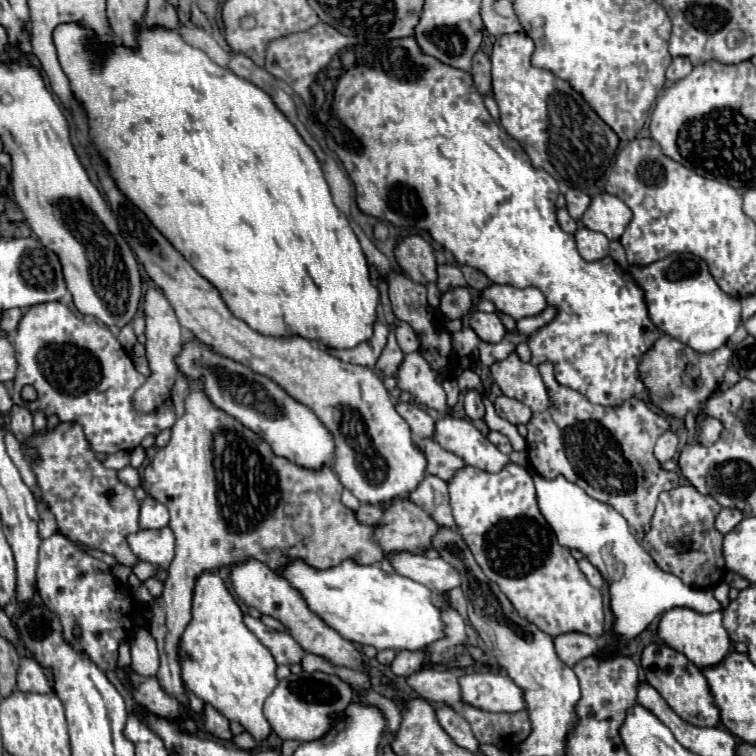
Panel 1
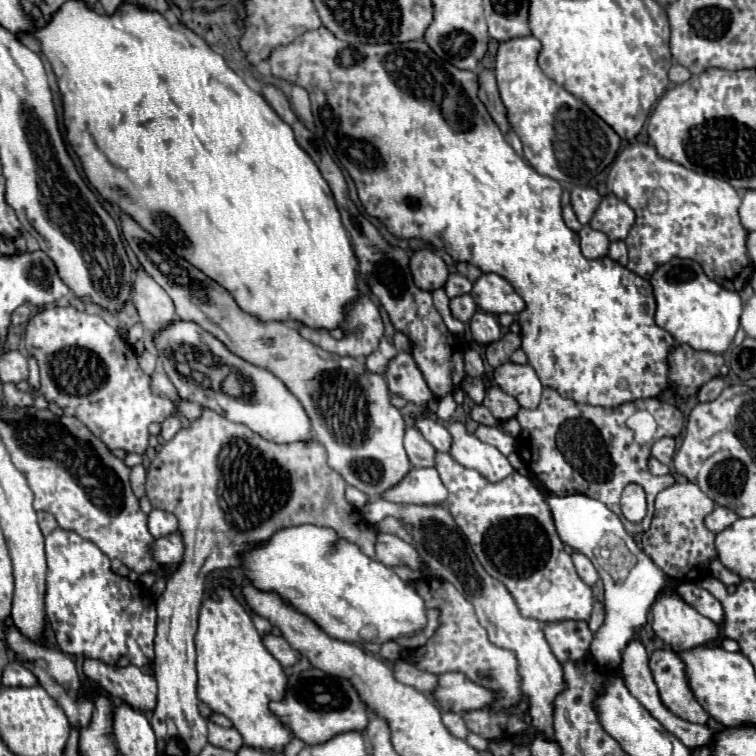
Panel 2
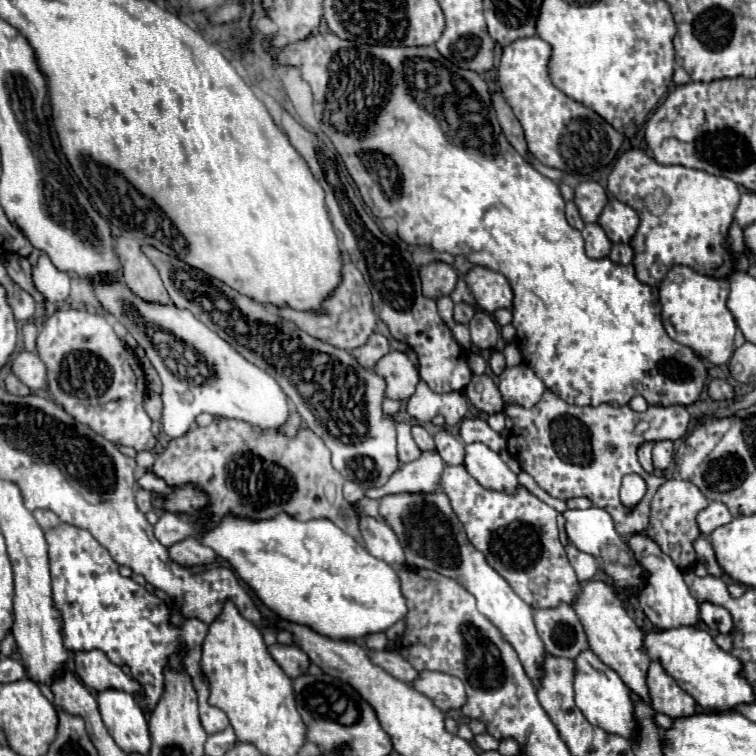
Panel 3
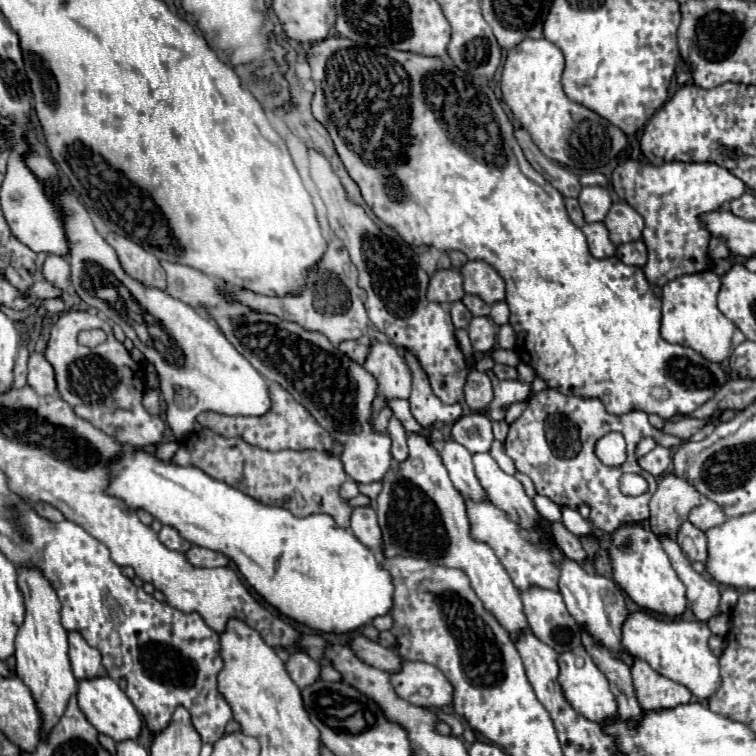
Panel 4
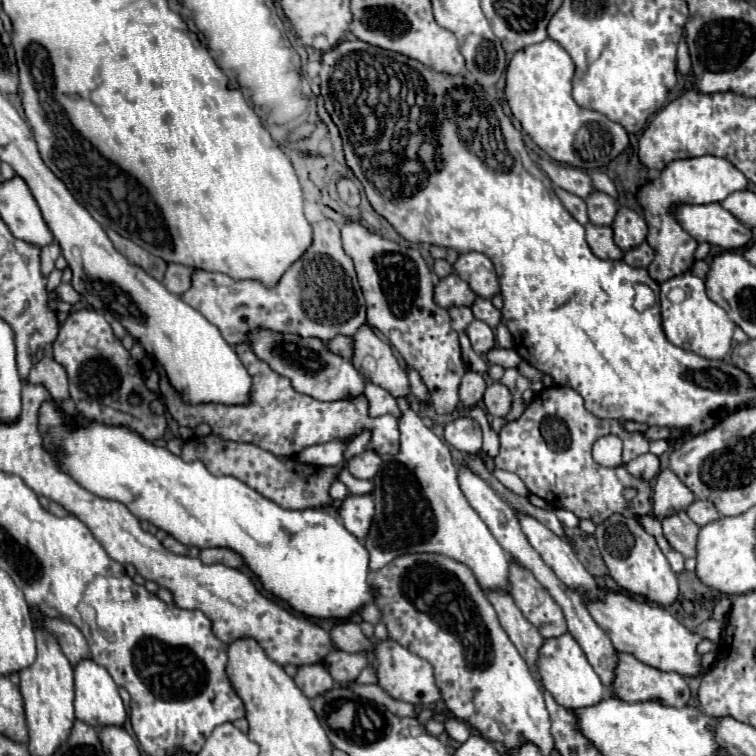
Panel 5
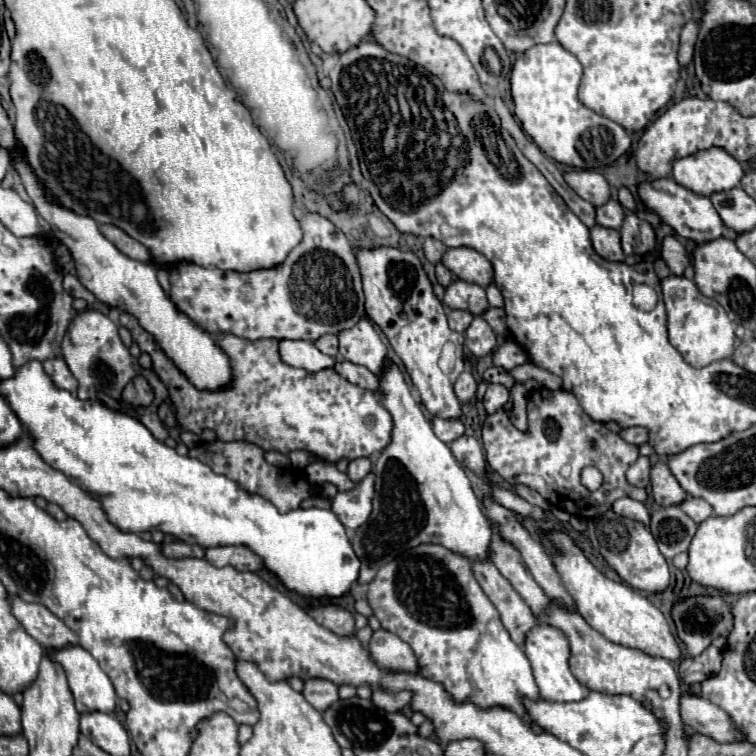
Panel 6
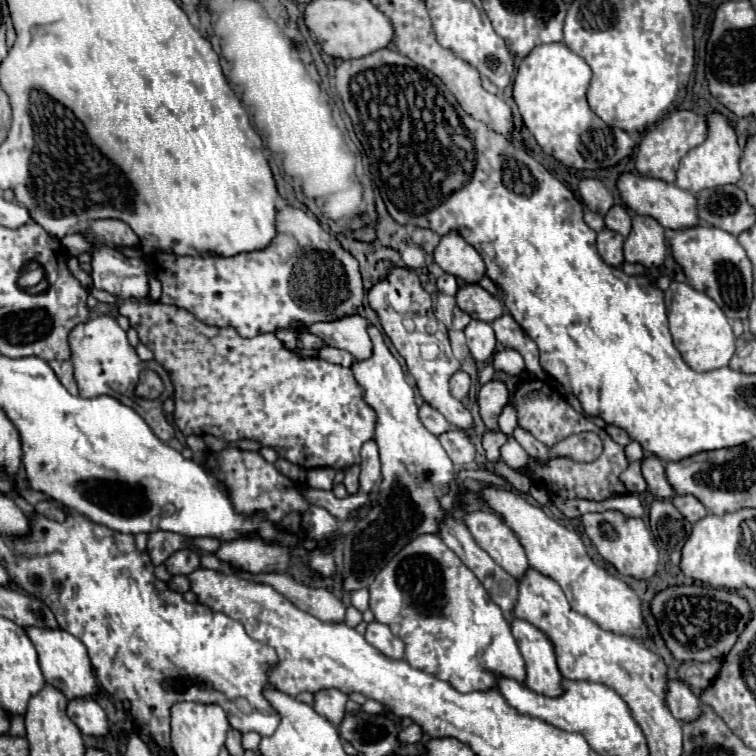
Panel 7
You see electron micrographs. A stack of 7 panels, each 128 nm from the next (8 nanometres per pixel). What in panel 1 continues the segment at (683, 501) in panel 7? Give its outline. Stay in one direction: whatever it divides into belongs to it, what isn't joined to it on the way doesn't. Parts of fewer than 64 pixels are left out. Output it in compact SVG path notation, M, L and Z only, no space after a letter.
M722 508L718 512L718 516L716 516L716 530L720 534L728 534L730 530L734 530L740 524L742 518L744 518L744 514L740 510L736 510L736 508Z

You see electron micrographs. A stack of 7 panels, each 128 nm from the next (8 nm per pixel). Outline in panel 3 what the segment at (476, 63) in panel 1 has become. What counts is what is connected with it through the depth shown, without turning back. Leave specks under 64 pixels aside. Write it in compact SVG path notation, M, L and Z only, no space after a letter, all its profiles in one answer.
M492 94L492 102L494 102L494 108L496 108L496 114L498 114L498 122L508 138L508 142L520 152L520 156L528 156L528 146L526 146L526 140L524 140L524 130L518 122L518 118L512 114L512 108L506 104L506 100L500 96L500 94Z

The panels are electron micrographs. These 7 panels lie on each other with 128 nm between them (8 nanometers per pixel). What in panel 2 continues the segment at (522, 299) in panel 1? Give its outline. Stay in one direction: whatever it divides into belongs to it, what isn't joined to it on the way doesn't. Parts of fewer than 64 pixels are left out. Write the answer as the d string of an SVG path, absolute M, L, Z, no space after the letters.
M482 274L472 288L474 302L488 314L518 314L524 310L524 300L516 294L512 284L498 274Z

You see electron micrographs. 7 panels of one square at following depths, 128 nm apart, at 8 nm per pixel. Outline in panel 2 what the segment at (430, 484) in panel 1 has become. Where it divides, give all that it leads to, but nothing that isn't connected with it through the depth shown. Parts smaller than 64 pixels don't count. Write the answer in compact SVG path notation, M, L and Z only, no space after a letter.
M412 468L400 484L388 488L388 492L382 492L380 496L390 502L442 504L448 498L448 490L444 488L436 468Z

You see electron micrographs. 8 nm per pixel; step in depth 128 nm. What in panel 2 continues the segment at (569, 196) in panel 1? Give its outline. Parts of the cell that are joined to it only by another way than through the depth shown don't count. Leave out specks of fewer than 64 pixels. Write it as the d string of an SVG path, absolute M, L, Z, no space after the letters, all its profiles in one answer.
M574 188L570 194L572 194L572 208L580 224L588 224L600 204L600 194L594 188Z

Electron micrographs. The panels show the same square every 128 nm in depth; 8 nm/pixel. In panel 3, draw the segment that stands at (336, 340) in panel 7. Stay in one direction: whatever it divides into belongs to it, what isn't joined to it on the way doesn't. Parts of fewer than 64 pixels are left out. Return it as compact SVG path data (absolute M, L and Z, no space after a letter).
M388 352L386 356L382 356L376 366L374 372L384 378L386 382L386 398L392 400L408 400L418 384L418 370L414 368L414 364L408 360L408 356L404 352Z

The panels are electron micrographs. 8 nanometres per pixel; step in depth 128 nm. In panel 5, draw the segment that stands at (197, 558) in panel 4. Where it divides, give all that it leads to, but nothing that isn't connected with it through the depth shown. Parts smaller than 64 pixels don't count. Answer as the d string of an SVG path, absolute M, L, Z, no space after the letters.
M206 548L200 552L200 560L204 564L224 564L230 568L242 568L244 560L240 554L228 548Z

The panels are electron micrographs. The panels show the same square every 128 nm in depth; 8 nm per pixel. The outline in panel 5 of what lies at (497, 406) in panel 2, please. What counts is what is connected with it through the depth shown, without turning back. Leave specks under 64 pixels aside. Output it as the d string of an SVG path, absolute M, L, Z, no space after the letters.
M468 370L468 372L462 376L460 388L458 388L458 392L460 392L460 402L462 402L464 406L472 408L472 406L476 406L476 404L482 400L484 390L486 390L486 382L484 382L482 374Z

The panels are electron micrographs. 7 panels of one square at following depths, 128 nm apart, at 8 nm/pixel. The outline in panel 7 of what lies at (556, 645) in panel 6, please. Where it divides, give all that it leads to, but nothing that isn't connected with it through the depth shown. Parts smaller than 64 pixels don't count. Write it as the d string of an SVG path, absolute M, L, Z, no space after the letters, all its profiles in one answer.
M512 620L510 628L520 648L520 654L526 662L524 684L538 694L546 694L546 696L562 694L562 686L560 686L562 674L556 666L554 648L546 638L546 634L526 620Z

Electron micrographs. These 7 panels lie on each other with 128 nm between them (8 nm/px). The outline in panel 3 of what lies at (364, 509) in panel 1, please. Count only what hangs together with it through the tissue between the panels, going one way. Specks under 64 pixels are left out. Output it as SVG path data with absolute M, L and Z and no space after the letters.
M438 490L434 494L396 494L396 496L384 496L380 498L380 516L386 520L386 524L396 532L408 566L428 568L436 570L444 576L450 576L458 580L470 594L478 600L478 610L502 632L504 640L512 644L512 648L518 652L520 662L528 674L528 678L538 686L538 680L542 676L542 660L546 656L544 644L536 632L534 626L534 610L528 606L512 588L510 584L486 562L484 554L476 550L466 532L460 524L458 516L454 514L448 496Z

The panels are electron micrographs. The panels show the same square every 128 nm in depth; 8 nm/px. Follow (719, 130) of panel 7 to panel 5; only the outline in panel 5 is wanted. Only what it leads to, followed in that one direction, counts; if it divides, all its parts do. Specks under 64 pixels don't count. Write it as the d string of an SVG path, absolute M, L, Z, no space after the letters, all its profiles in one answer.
M700 156L700 158L686 158L686 160L674 160L670 162L660 178L644 186L638 194L640 204L644 206L644 216L648 222L648 244L656 250L656 256L652 264L648 266L650 276L662 284L672 276L684 274L694 264L694 250L698 242L682 230L682 226L674 220L672 208L676 204L710 204L710 202L722 202L728 194L736 190L744 190L748 184L746 176L728 160L718 156Z

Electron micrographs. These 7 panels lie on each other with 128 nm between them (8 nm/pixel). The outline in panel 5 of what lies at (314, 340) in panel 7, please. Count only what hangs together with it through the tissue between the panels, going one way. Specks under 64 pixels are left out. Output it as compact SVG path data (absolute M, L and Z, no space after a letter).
M336 336L336 340L328 342L328 350L336 352L338 356L350 360L352 358L352 338L348 336Z

